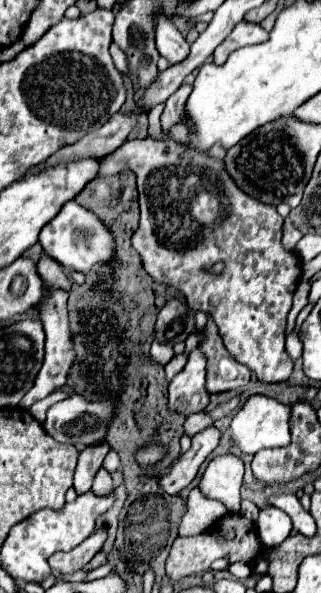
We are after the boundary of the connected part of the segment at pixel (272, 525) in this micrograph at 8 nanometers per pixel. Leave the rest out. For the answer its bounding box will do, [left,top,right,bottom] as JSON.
[255,508,291,548]

